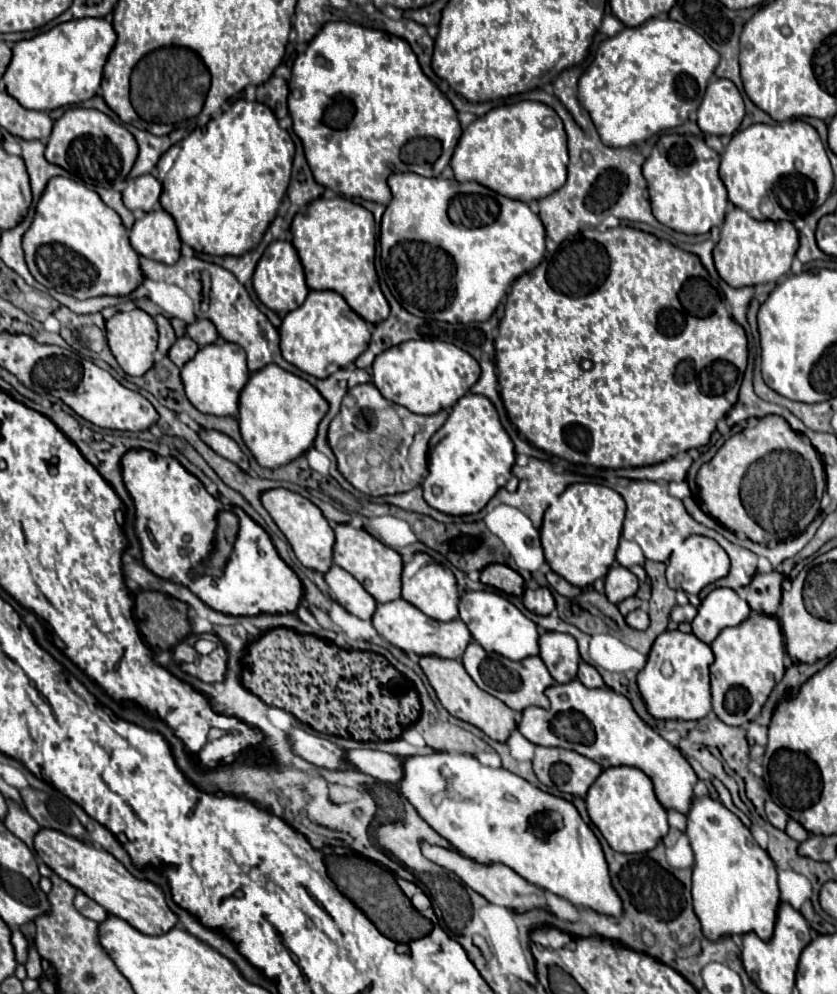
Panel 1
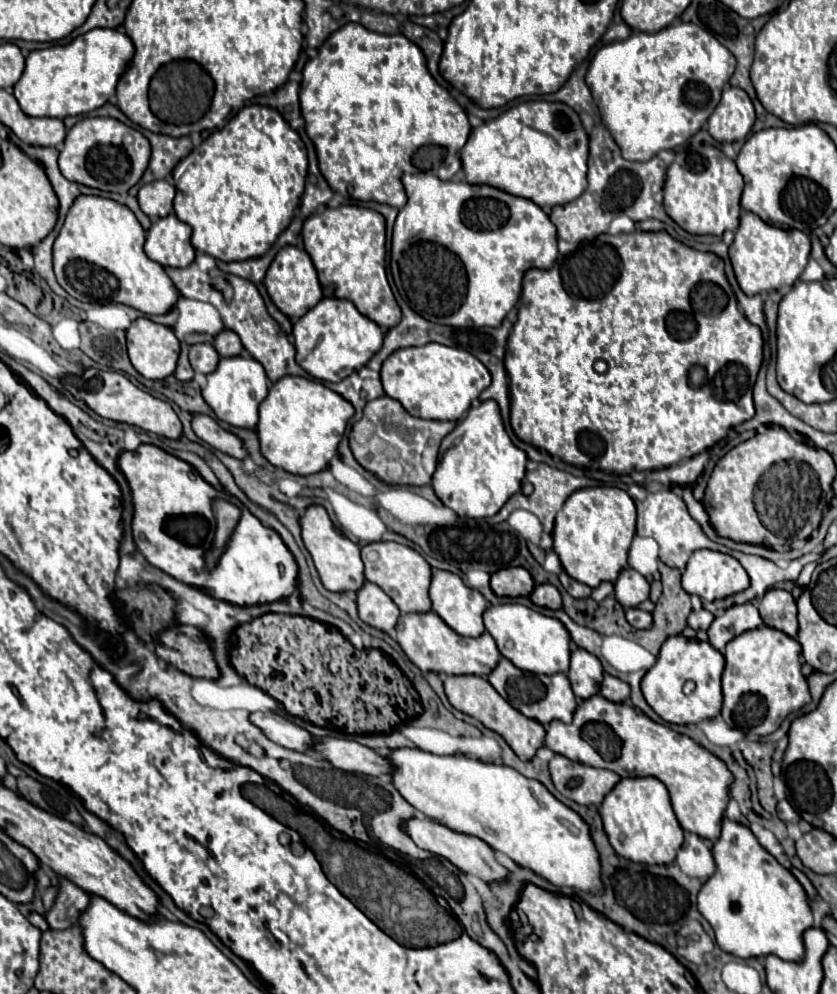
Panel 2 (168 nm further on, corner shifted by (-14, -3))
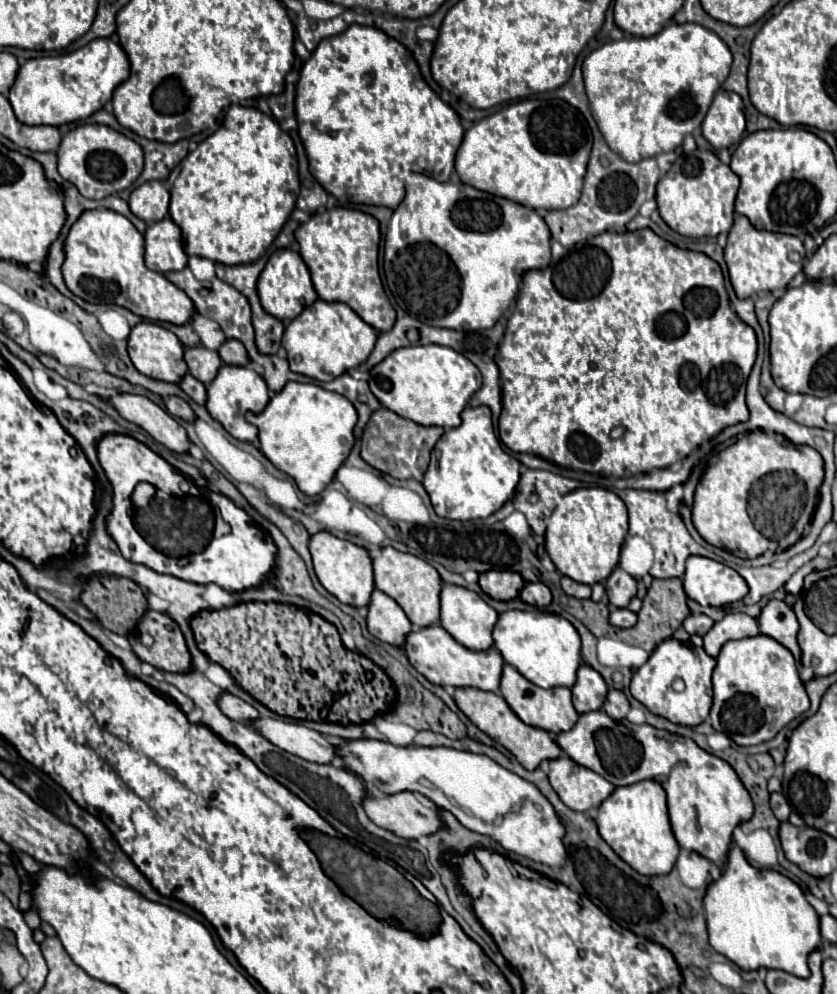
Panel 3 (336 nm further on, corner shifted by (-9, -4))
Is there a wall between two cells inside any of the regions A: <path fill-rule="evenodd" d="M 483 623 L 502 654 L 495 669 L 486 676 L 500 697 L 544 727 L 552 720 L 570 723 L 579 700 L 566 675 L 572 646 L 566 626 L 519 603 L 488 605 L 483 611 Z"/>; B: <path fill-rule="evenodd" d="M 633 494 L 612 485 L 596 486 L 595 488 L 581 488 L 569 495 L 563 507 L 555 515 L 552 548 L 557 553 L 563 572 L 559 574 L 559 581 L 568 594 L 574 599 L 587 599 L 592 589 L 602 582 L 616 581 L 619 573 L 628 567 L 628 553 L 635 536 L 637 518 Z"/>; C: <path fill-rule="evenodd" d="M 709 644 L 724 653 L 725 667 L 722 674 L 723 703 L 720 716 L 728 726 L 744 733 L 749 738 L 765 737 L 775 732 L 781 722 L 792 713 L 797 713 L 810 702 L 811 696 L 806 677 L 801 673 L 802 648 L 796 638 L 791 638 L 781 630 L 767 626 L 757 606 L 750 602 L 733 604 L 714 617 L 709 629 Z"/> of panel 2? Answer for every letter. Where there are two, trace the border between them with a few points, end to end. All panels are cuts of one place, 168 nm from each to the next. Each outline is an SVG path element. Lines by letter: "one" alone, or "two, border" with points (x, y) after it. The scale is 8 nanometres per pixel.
A: two, border (502, 654), (519, 669), (533, 673), (565, 673)
B: two, border (563, 571), (578, 581), (592, 588)
C: two, border (763, 622), (761, 625), (733, 637), (726, 644), (724, 652)

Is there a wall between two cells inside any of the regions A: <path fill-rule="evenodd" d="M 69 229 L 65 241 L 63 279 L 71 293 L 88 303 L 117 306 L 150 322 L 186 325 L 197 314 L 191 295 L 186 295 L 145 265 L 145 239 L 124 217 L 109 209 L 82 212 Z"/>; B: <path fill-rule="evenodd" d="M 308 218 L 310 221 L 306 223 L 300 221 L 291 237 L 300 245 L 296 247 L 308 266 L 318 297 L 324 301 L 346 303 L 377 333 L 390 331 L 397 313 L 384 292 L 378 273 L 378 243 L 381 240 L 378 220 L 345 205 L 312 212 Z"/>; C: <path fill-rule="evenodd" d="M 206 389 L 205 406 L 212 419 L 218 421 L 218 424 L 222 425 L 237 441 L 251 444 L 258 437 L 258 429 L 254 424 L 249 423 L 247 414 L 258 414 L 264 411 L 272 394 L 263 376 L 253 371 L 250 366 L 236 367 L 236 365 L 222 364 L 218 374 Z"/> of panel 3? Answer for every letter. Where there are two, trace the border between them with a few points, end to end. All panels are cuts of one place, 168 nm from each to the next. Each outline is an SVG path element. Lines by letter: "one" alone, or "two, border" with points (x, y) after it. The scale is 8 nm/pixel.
A: one
B: one
C: one

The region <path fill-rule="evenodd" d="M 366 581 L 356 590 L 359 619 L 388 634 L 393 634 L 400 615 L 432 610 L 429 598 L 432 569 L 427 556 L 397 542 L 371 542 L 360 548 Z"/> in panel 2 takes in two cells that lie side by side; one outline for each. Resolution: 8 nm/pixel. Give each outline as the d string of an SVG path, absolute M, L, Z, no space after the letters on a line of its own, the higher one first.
M371 542L360 548L361 560L364 564L366 581L377 584L402 614L410 612L429 612L432 610L429 598L432 569L427 563L427 556L419 554L413 548L397 542Z
M363 582L356 590L356 603L359 619L377 630L393 634L402 612L377 584Z

